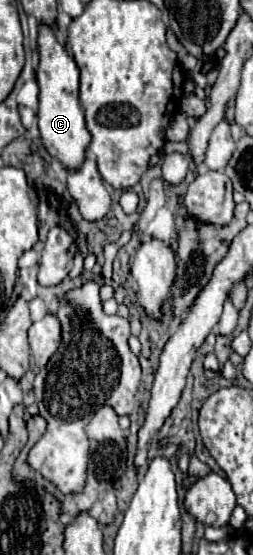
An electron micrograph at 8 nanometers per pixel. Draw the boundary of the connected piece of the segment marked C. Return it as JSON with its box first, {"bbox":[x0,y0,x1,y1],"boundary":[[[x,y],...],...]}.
{"bbox":[36,25,90,169],"boundary":[[[46,25],[38,29],[38,47],[40,47],[40,65],[36,69],[40,85],[40,107],[38,107],[38,127],[46,151],[56,157],[64,169],[80,167],[86,159],[86,149],[90,145],[90,133],[84,123],[84,111],[78,101],[78,67],[66,49],[56,41],[54,31]]]}

